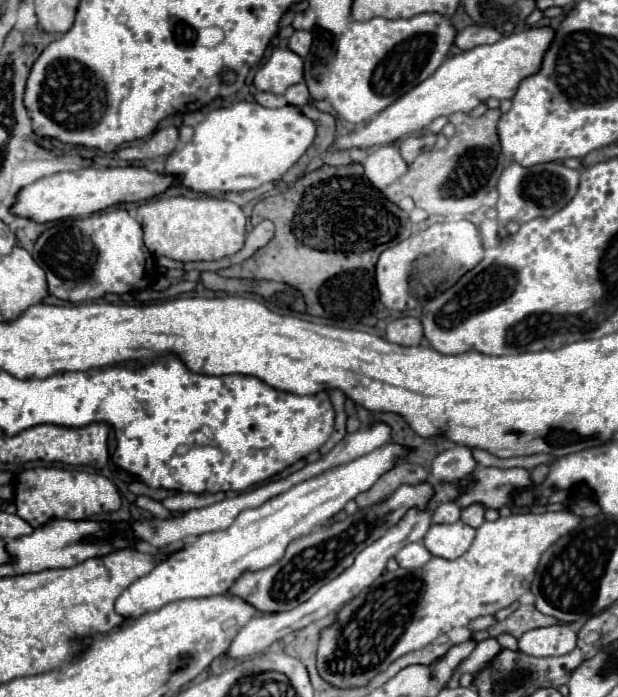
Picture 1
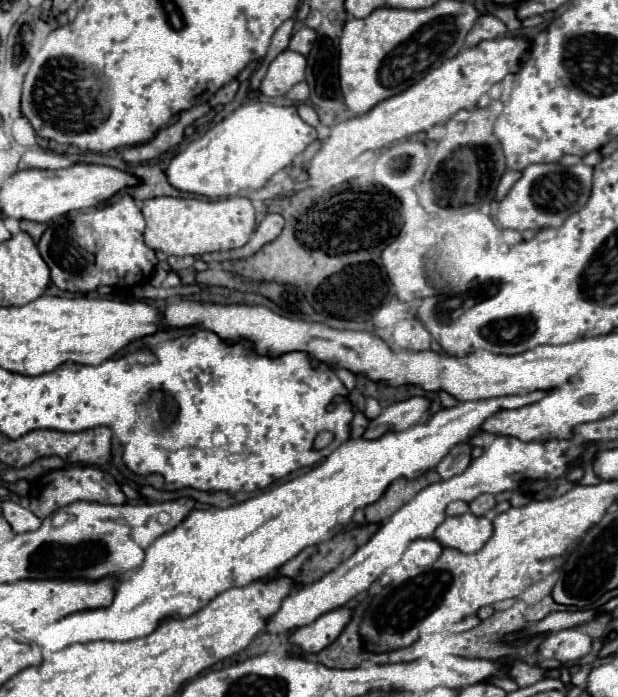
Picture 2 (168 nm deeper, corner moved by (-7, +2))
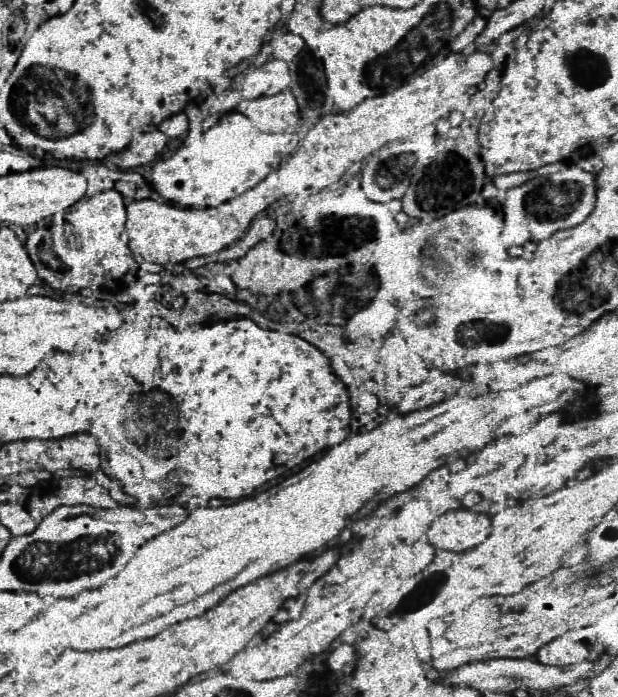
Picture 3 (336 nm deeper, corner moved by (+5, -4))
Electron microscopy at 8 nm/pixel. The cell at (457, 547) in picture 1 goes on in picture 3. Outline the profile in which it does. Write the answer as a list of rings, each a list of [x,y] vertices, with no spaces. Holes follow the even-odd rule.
[[[456,509],[440,515],[428,529],[428,541],[438,549],[454,553],[480,545],[490,535],[490,517],[470,509]]]

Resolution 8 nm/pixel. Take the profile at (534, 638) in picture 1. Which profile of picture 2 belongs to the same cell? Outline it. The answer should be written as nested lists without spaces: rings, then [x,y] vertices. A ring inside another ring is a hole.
[[[562,629],[550,633],[540,645],[538,653],[546,659],[558,659],[560,663],[576,663],[592,649],[592,639],[582,629]]]

